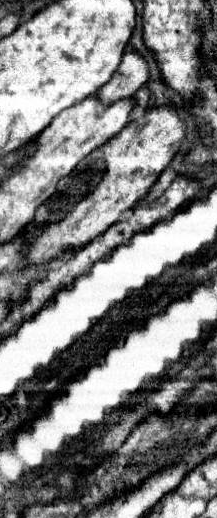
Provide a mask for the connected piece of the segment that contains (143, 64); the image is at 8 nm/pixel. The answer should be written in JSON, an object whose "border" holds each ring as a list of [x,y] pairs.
{"border":[[[127,50],[121,60],[121,66],[117,68],[117,74],[113,74],[113,78],[105,86],[101,86],[99,98],[103,102],[113,102],[119,98],[133,96],[147,80],[149,80],[147,60],[139,52]]]}

